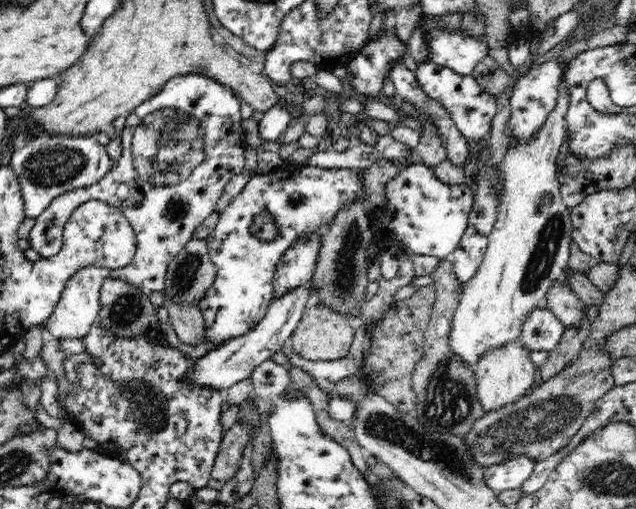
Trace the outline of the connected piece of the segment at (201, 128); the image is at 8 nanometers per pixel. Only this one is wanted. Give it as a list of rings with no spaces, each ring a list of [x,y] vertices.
[[[197,74],[174,76],[164,84],[159,94],[143,101],[127,117],[120,134],[122,154],[112,166],[112,170],[96,184],[57,196],[46,211],[35,219],[27,237],[28,246],[45,259],[58,254],[62,248],[61,236],[66,220],[70,219],[79,205],[87,201],[98,200],[118,208],[129,220],[137,238],[137,250],[130,264],[121,269],[87,266],[69,278],[54,312],[44,322],[47,330],[57,339],[74,340],[88,334],[90,326],[98,321],[99,292],[104,279],[123,280],[151,291],[164,289],[165,274],[170,260],[182,250],[183,246],[186,246],[189,240],[192,240],[192,232],[196,230],[196,226],[215,213],[228,182],[244,171],[244,152],[248,149],[248,144],[243,132],[242,120],[244,119],[241,116],[241,100],[235,96],[230,87],[218,83],[214,78]]]

